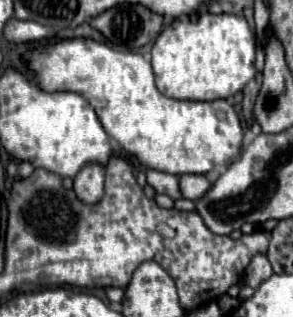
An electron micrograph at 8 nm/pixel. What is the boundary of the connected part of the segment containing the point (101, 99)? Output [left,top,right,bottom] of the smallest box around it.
[22,39,242,175]

